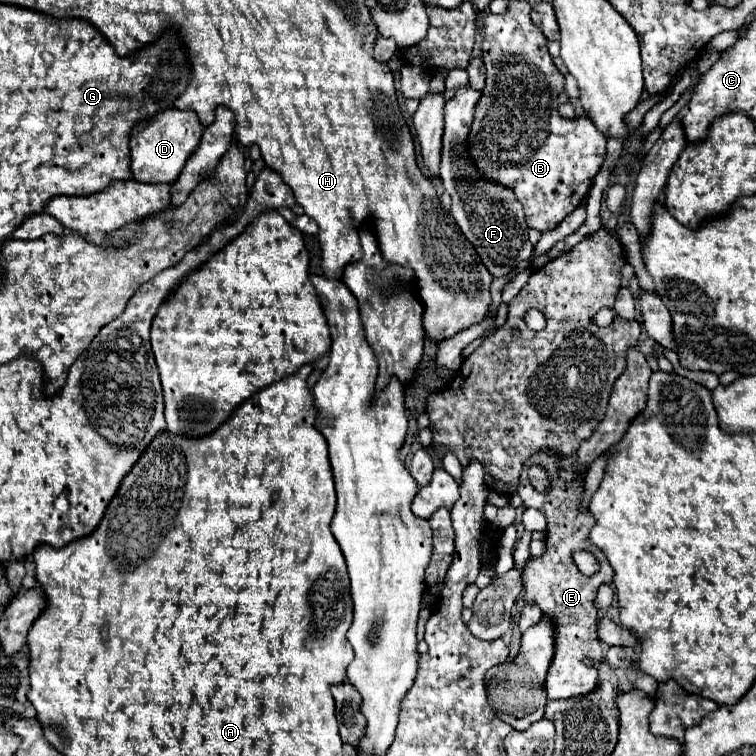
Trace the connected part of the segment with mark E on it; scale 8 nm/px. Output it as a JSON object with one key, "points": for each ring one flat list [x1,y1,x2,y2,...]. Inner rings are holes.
{"points":[[540,451,538,455,532,455,528,461,524,461,524,469,520,475,520,485,516,491,524,507,534,507,546,515,548,529,546,529,546,553,542,557,530,557,522,581,524,581,524,601,534,603,542,609,544,617,554,623,554,659,550,663,548,675,546,675,546,693,548,699,570,699,580,697,586,693,592,693,598,685,598,669,594,665,588,665,582,661,582,657,588,657,592,663,602,661,602,647,596,635,598,627,598,611,592,605,596,591,602,583,612,581,612,567,606,561,604,553,598,551,590,541,588,533,594,525,594,517,586,511,580,511,578,503,582,497,582,485,578,481,560,481,558,479,558,459,550,455,550,451],[534,463,540,463,550,479,550,489,544,493,538,493,530,485,528,471],[576,551,588,551,592,553,600,569,592,577,582,575,576,569,576,563,572,559,572,553]]}

